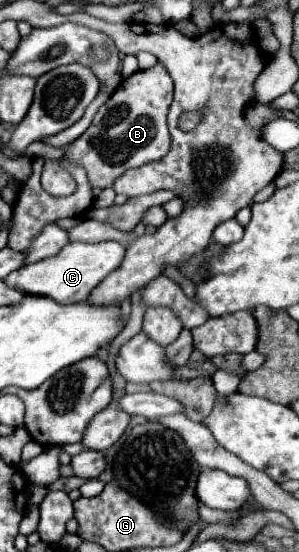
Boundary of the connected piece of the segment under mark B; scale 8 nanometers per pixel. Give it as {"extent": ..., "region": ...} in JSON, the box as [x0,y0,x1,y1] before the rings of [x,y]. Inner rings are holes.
{"extent":[65,63,173,187],"region":[[[157,63],[147,71],[137,71],[115,89],[115,93],[99,107],[91,127],[71,145],[67,145],[65,159],[75,159],[87,167],[93,187],[113,187],[115,179],[127,169],[141,167],[167,155],[171,137],[167,129],[167,111],[173,99],[173,79],[167,69]]]}

